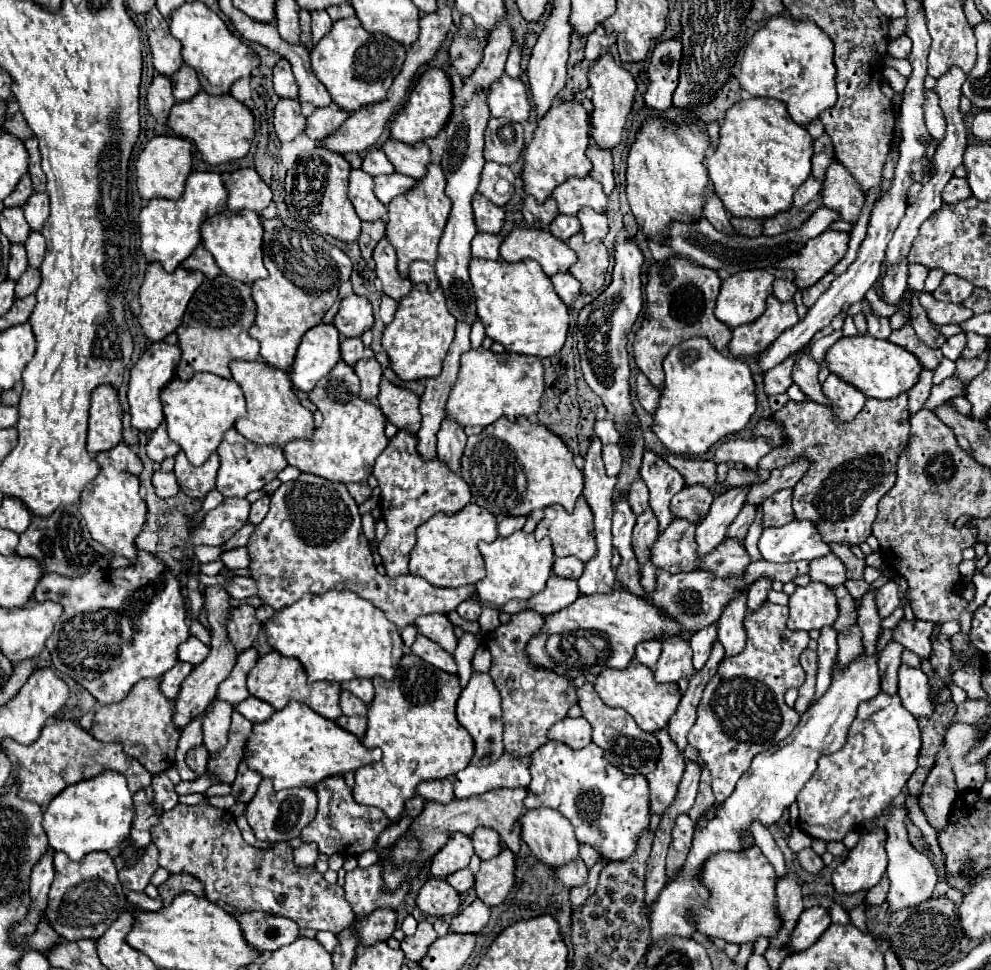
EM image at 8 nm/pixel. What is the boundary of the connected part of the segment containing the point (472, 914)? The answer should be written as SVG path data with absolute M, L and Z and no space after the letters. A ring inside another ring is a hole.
M474 899L462 913L458 913L450 927L454 933L480 933L480 929L490 921L490 907L484 901Z

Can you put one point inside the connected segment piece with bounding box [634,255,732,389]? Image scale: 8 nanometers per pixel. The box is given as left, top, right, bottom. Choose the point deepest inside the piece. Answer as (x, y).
(680, 295)

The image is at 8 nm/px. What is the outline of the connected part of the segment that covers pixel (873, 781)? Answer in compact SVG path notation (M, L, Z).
M878 693L874 699L860 703L846 745L838 753L832 753L830 757L820 757L816 773L800 791L800 797L796 801L800 809L798 827L814 839L842 841L850 829L856 827L864 829L868 825L874 825L884 811L892 809L894 799L906 787L908 777L918 765L918 751L920 751L918 721L902 707L898 695Z

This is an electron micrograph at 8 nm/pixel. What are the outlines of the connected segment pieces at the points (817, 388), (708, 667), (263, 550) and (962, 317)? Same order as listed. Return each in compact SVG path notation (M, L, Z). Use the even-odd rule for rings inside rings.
M802 353L798 357L792 371L792 379L812 401L824 403L828 407L828 397L824 397L822 383L818 379L818 363L808 353Z
M716 641L714 647L712 647L710 659L706 661L704 669L700 669L700 673L696 673L690 679L688 689L682 695L682 701L680 701L676 713L668 721L668 733L682 753L684 753L684 747L688 745L688 733L690 733L694 721L696 721L696 709L698 709L700 699L702 699L702 691L706 687L706 681L712 679L712 675L716 673L722 657L724 657L724 647Z
M300 473L296 479L282 483L272 493L270 511L264 517L264 521L256 525L256 531L252 533L248 541L248 549L252 557L250 571L252 571L252 577L258 581L258 595L264 603L272 605L276 611L292 605L294 601L304 597L304 593L324 593L336 587L340 591L350 589L358 593L360 597L372 601L376 607L380 607L386 613L386 617L392 623L396 623L402 629L420 615L448 614L456 610L462 601L466 601L476 591L474 585L464 585L464 587L454 589L436 589L434 585L428 585L428 581L420 577L406 575L406 577L390 579L388 575L380 575L376 570L372 553L368 549L368 539L360 525L358 505L350 497L346 485L326 481L310 473Z
M920 293L920 303L926 309L930 321L934 321L936 325L950 325L950 323L960 325L960 323L964 323L966 319L970 319L974 315L972 309L968 309L964 305L936 301L932 297L932 293Z

